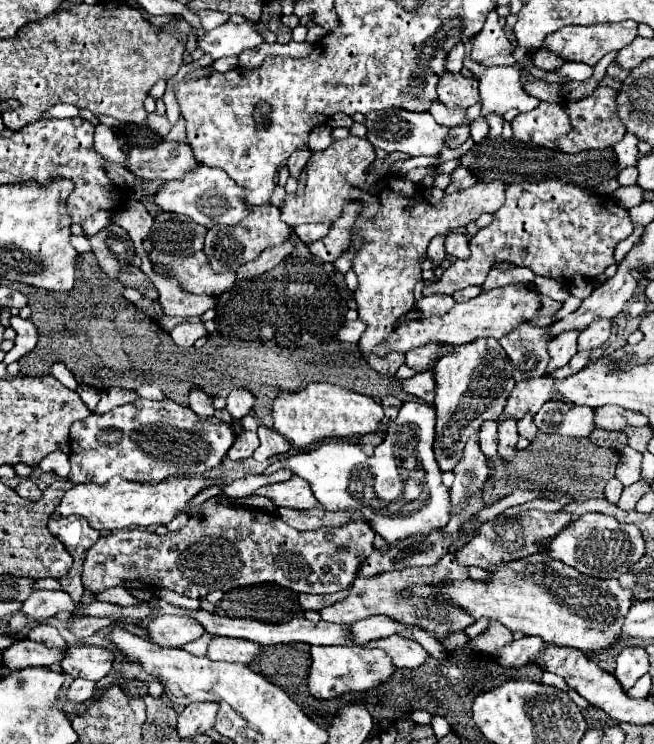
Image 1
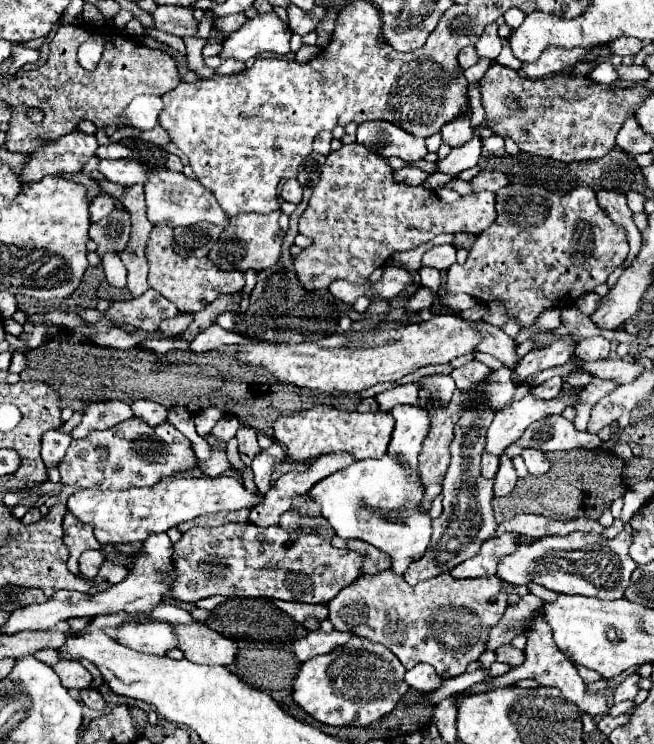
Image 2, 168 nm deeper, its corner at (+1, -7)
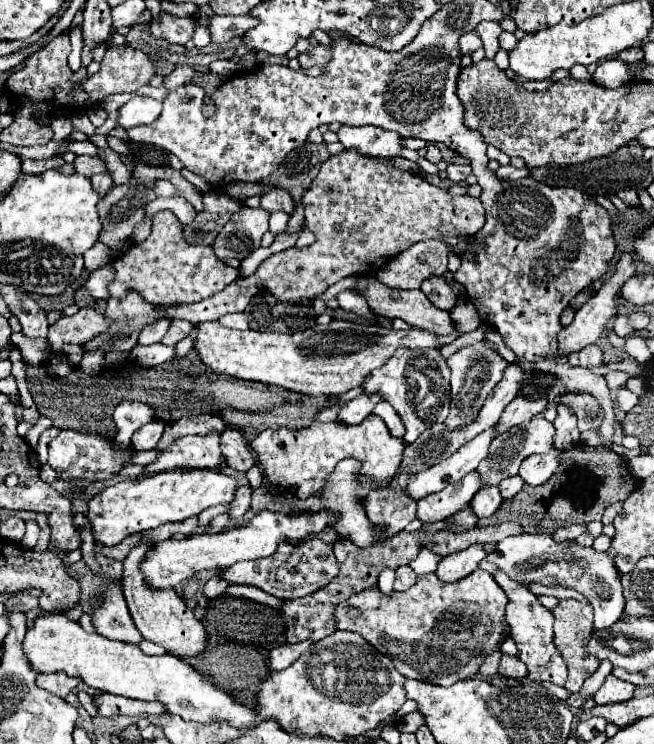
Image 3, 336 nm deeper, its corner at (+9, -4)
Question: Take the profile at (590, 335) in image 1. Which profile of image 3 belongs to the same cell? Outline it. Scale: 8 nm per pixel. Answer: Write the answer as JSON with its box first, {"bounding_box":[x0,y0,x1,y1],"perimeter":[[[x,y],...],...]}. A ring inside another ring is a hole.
{"bounding_box":[570,345,602,367],"perimeter":[[[588,345],[580,351],[570,353],[570,365],[580,365],[580,367],[602,367],[602,351],[598,345]]]}

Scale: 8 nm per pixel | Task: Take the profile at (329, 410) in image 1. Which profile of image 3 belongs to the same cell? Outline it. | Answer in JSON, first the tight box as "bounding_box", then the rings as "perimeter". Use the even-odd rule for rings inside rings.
{"bounding_box":[250,415,402,499],"perimeter":[[[368,415],[358,425],[346,425],[340,421],[328,421],[320,423],[314,421],[308,427],[270,427],[256,435],[256,439],[250,443],[256,461],[270,485],[280,487],[294,487],[294,489],[282,489],[292,491],[294,497],[306,499],[310,495],[318,495],[324,479],[334,471],[338,461],[346,457],[360,459],[364,465],[360,469],[362,475],[372,477],[376,483],[386,483],[400,467],[402,461],[402,441],[392,439],[386,423],[378,415]]]}

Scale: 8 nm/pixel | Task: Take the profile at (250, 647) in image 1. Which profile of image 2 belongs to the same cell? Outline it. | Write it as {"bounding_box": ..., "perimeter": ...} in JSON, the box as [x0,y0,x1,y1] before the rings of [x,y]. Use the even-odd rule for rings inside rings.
{"bounding_box":[176,622,238,666],"perimeter":[[[202,622],[176,624],[178,632],[178,650],[184,652],[184,658],[196,664],[208,666],[230,666],[234,664],[238,646],[234,640],[214,632]]]}

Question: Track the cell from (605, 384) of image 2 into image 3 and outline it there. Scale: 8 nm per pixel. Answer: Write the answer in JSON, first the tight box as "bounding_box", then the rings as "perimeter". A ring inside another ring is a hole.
{"bounding_box":[554,403,580,449],"perimeter":[[[558,403],[556,409],[558,409],[558,417],[554,421],[554,427],[556,427],[554,447],[556,449],[570,449],[580,441],[580,431],[576,427],[578,419],[576,419],[574,411],[570,407],[566,407],[564,403]]]}

